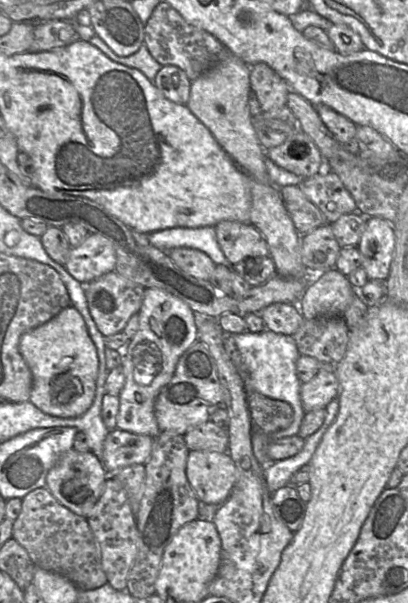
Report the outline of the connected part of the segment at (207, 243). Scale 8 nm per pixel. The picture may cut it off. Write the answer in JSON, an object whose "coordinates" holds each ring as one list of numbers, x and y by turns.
{"coordinates":[[214,226,168,228,148,234,148,240,150,245,166,252,180,247,193,248,206,253,216,265,228,265]]}

